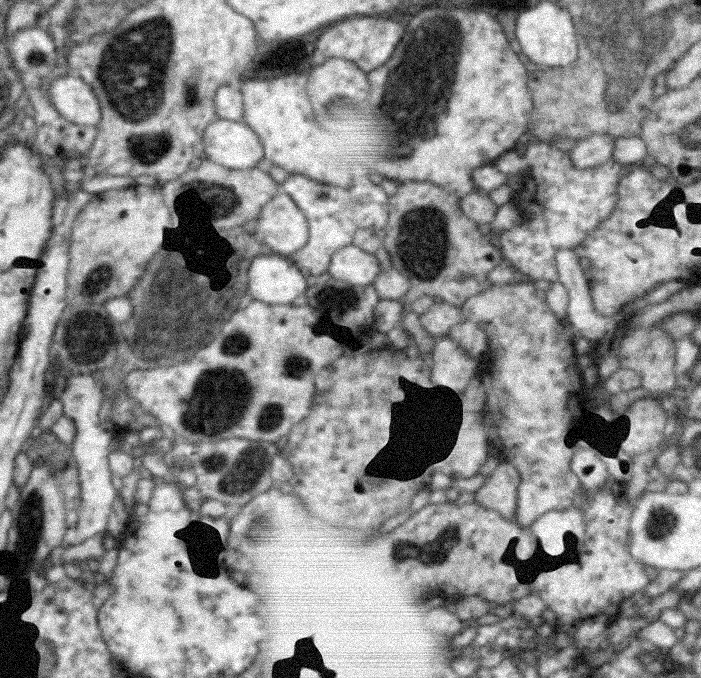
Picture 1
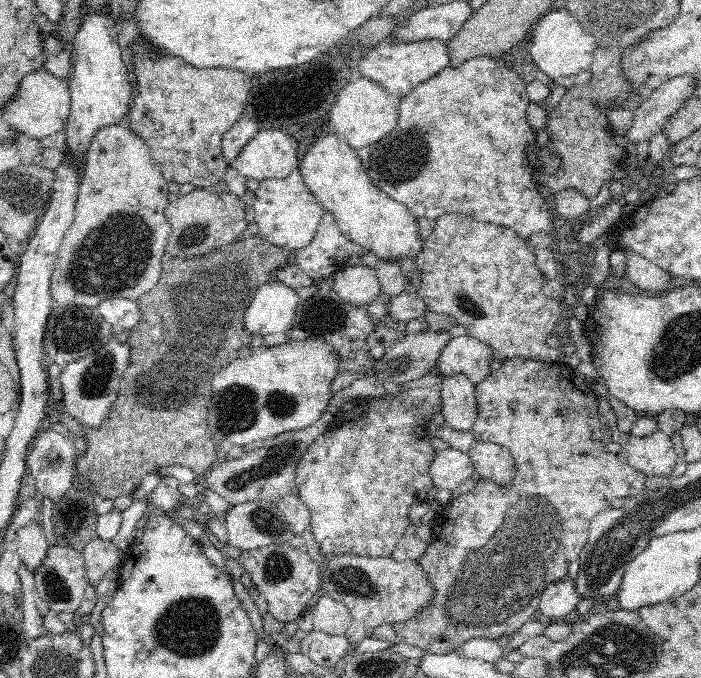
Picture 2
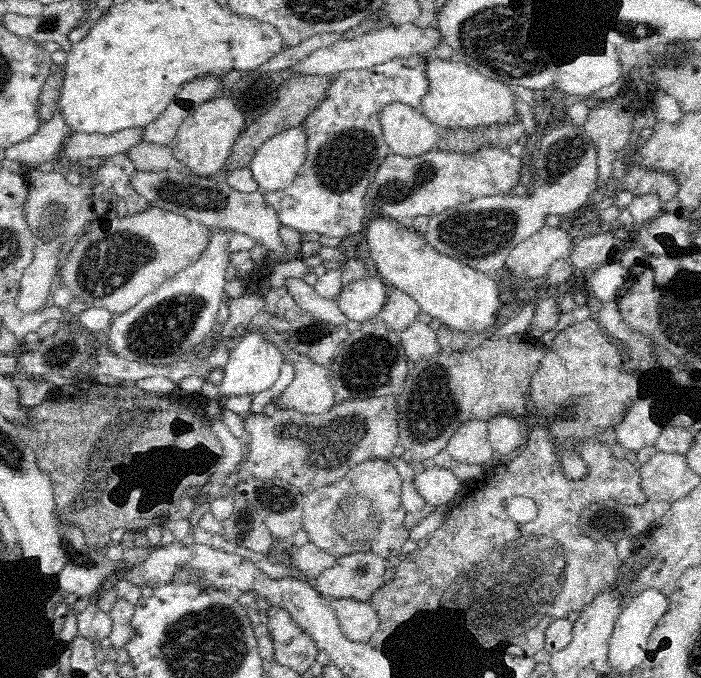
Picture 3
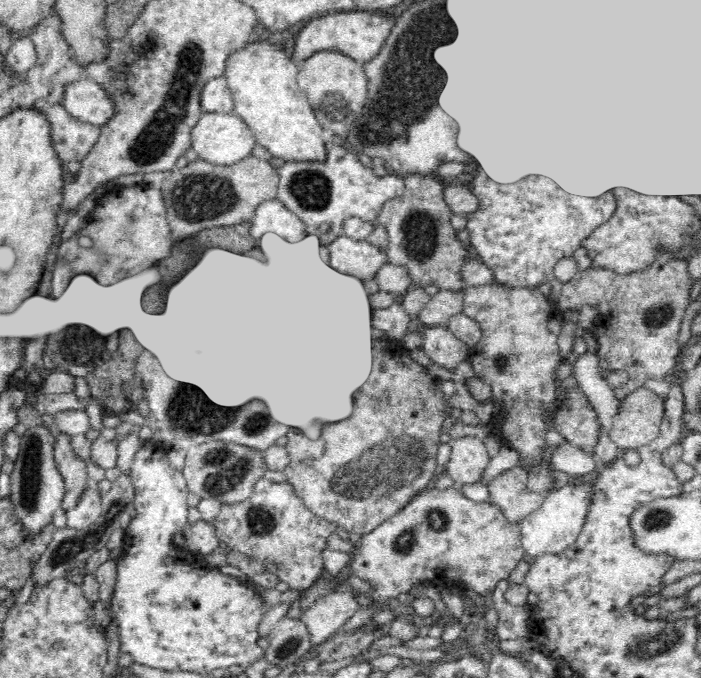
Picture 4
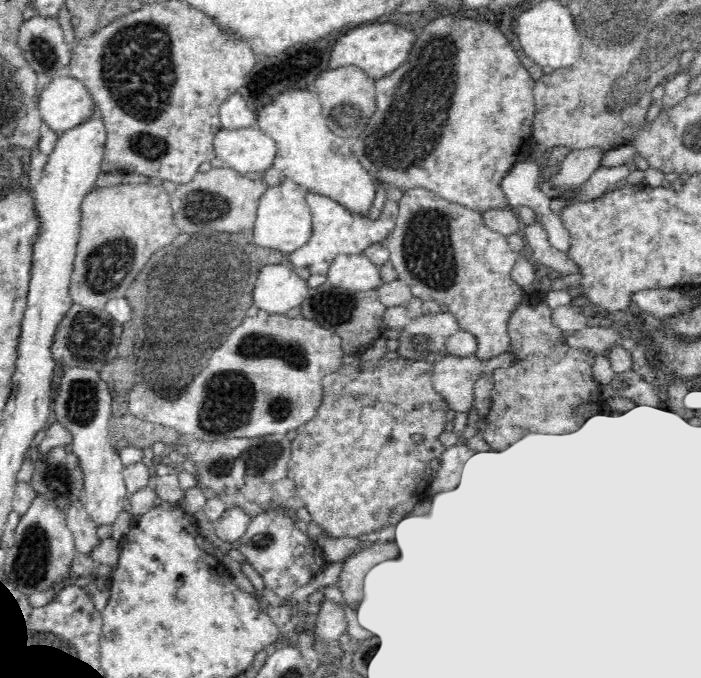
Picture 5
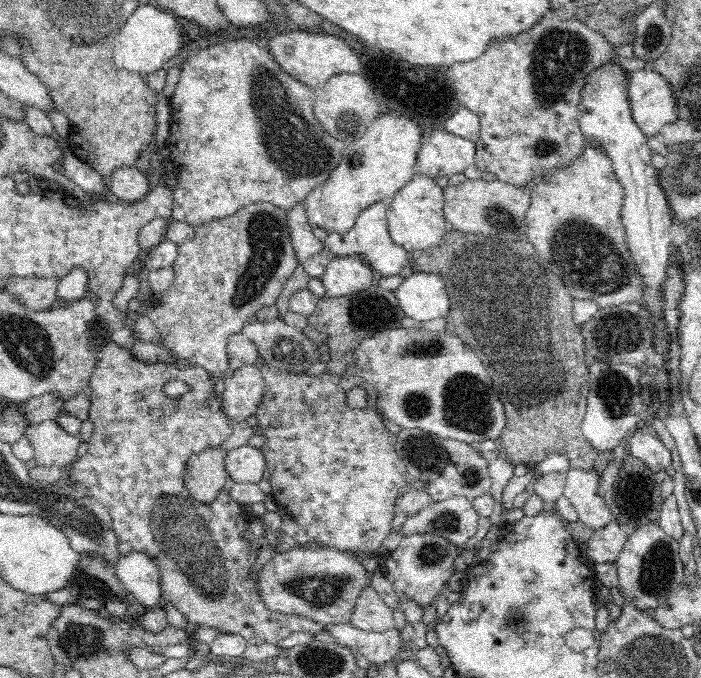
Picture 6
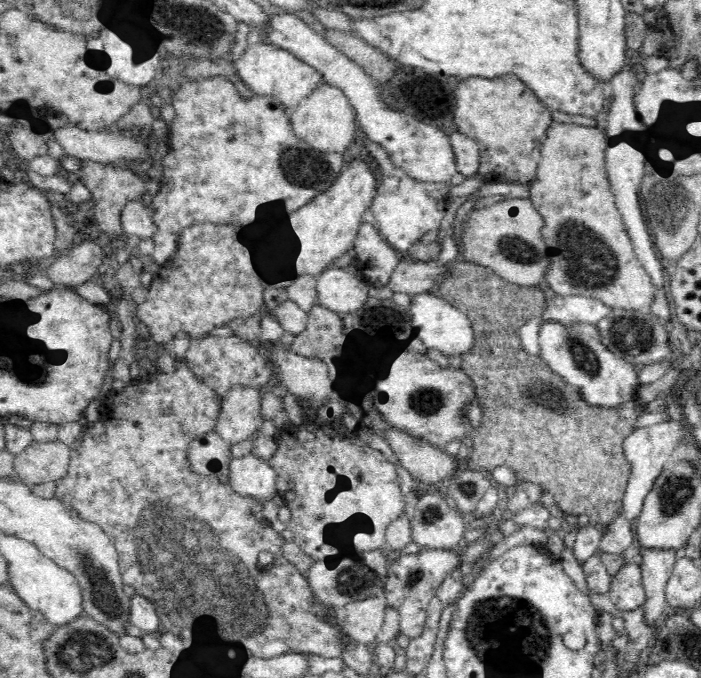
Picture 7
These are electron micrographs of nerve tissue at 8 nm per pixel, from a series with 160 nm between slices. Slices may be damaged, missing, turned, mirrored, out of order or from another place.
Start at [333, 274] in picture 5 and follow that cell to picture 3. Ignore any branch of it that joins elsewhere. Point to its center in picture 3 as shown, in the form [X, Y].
[363, 300]

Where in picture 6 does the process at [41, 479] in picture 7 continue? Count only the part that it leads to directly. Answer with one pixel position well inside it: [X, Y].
[53, 447]

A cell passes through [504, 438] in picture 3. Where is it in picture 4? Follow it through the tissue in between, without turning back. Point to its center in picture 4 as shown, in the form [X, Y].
[516, 502]

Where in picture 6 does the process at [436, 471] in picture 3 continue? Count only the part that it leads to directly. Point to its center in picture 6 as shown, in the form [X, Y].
[245, 465]

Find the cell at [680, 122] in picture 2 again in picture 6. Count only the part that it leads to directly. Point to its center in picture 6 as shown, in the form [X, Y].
[11, 107]

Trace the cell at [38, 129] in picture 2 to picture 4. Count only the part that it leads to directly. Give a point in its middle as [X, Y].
[86, 101]

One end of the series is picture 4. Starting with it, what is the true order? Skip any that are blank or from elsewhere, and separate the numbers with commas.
4, 1, 5, 6, 2, 7, 3

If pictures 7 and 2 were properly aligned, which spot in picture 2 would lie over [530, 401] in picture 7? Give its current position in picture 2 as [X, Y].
[170, 401]

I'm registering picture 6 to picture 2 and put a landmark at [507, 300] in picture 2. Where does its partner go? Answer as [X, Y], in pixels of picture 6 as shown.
[193, 300]

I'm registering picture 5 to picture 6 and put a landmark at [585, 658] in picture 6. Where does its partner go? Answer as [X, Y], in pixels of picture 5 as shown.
[115, 658]

